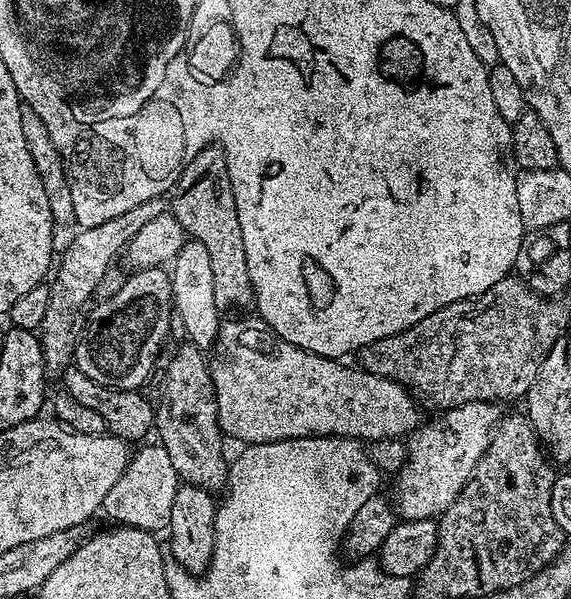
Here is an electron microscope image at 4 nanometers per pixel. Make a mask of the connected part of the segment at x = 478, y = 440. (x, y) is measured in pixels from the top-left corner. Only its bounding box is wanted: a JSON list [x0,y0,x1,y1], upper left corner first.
[393,401,501,520]

